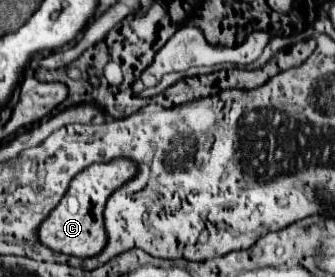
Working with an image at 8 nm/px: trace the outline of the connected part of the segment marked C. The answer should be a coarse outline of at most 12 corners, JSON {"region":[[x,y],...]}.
{"region":[[128,159],[94,163],[68,185],[38,237],[96,257],[108,197],[136,175]]}

